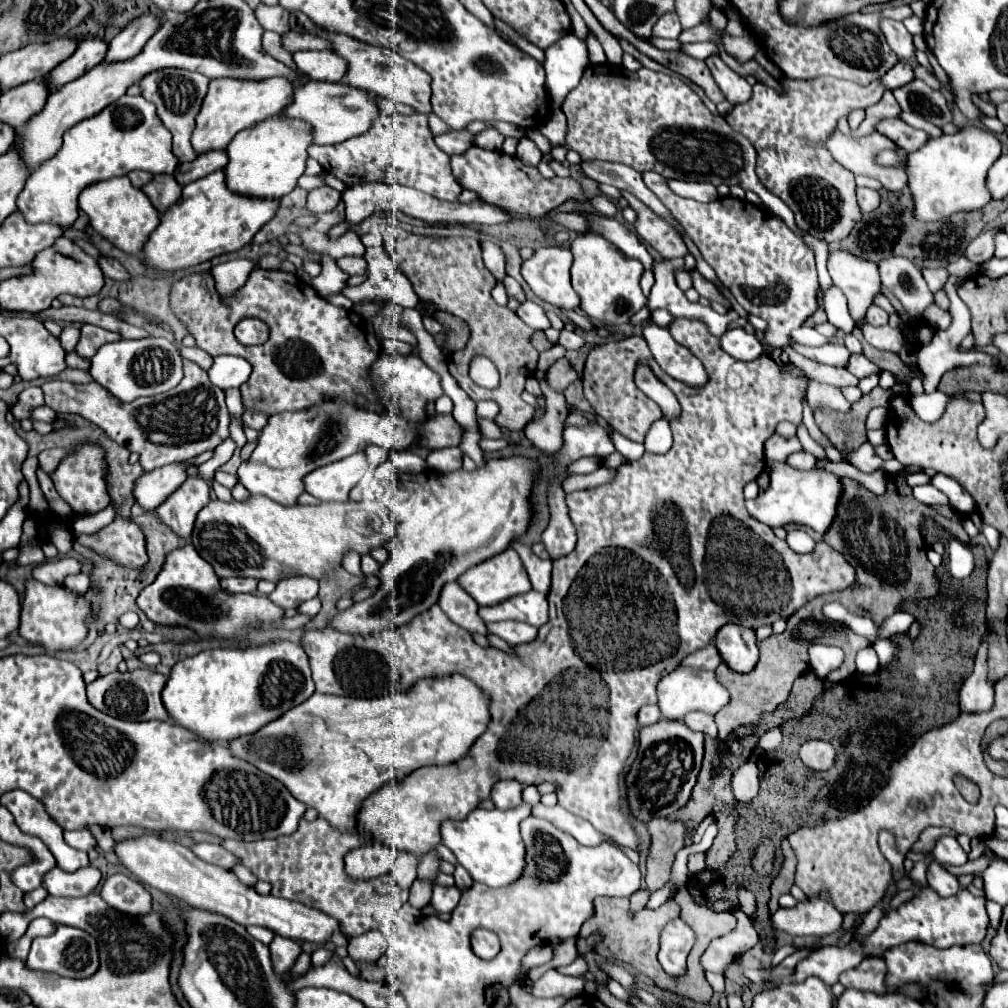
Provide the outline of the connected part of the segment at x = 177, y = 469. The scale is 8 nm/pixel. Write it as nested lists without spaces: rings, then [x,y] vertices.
[[[172,463],[156,471],[144,473],[134,485],[134,499],[144,509],[156,509],[168,495],[172,495],[188,479],[186,471],[188,465]]]

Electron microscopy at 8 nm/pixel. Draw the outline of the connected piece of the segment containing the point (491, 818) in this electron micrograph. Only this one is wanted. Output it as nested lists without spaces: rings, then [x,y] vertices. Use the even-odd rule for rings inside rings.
[[[520,803],[508,811],[474,809],[464,821],[446,821],[442,825],[442,843],[456,855],[474,881],[490,887],[508,887],[522,877],[526,867],[526,847],[518,825],[530,813],[532,805],[528,803]]]

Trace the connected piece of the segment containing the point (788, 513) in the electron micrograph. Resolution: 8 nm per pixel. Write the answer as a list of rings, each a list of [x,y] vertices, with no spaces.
[[[770,461],[768,467],[770,467],[768,489],[762,491],[756,499],[746,501],[748,511],[752,511],[752,517],[770,527],[784,527],[794,523],[794,525],[806,525],[816,533],[826,533],[828,525],[832,523],[832,517],[836,515],[838,497],[842,493],[840,479],[816,467],[810,471],[800,471],[790,467],[788,463],[774,463],[774,461]]]

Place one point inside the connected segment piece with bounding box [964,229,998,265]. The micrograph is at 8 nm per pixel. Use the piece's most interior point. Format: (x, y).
(980, 250)

